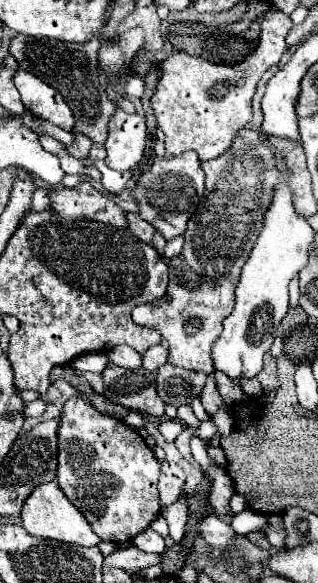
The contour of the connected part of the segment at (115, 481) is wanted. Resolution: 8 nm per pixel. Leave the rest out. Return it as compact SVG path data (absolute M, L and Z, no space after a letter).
M83 398L65 402L59 426L57 482L101 540L127 544L159 516L159 472L159 460L137 430L97 412Z

